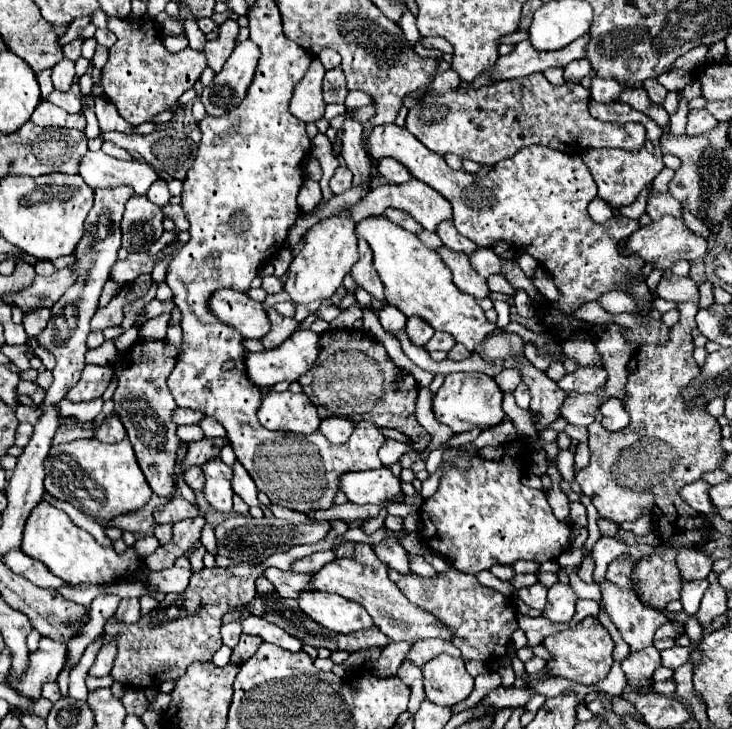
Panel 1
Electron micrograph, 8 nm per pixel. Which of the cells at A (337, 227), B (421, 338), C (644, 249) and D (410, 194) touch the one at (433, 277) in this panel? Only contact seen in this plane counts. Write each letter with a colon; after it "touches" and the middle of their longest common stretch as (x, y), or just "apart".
A: touches (353, 231)
B: touches (424, 320)
C: apart
D: touches (369, 216)

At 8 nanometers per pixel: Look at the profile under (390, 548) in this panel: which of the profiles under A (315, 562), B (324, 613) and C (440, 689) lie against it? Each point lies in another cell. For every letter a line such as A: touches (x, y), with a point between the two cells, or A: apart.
A: apart
B: apart
C: apart

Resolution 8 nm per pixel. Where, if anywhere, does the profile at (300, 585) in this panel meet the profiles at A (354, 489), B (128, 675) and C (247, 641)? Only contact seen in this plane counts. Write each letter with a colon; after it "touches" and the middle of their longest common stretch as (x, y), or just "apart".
A: apart
B: touches (276, 568)
C: apart

